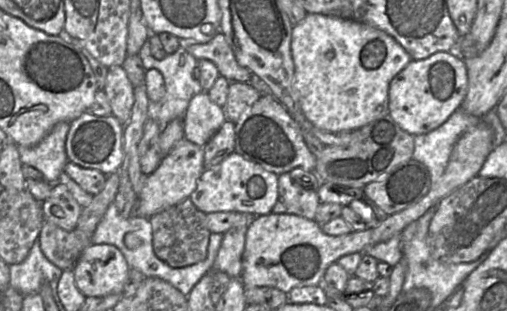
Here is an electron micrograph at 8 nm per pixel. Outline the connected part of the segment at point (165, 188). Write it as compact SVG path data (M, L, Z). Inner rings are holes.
M183 138L163 157L156 170L143 180L135 215L150 218L190 197L204 170L204 148Z

